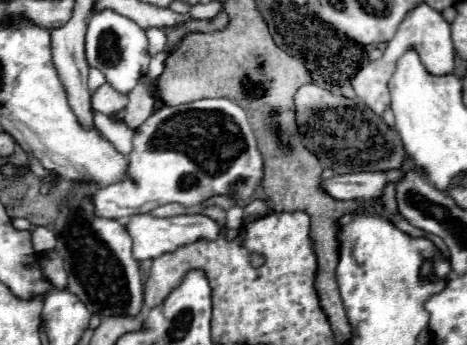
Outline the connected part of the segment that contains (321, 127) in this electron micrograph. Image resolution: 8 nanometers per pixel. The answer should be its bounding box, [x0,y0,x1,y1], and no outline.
[296,84,406,174]

